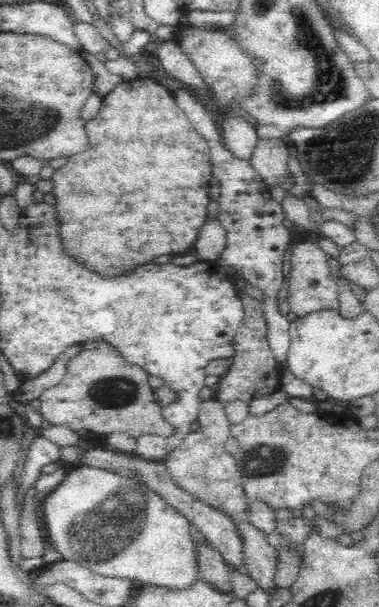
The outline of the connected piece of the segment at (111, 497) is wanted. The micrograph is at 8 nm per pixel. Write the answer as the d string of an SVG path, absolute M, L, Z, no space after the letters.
M98 467L72 469L64 481L44 499L40 515L44 515L50 547L58 551L64 561L80 563L98 575L126 577L138 583L166 589L186 589L200 577L196 565L198 547L194 541L192 523L172 509L164 497L158 497L158 493L154 493L150 487L140 485L138 479L126 479L112 473L110 469Z

